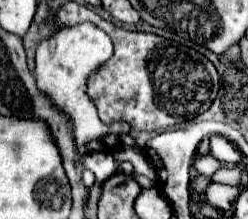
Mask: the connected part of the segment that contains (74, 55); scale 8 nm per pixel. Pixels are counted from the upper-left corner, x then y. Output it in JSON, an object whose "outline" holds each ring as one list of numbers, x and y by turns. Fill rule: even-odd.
{"outline":[[83,22,77,26,59,28,49,38,41,40,37,44,37,58,35,58,35,80,39,90,43,90,59,110,71,116,75,126,75,144,81,154,101,150,101,152,113,152,119,144,119,136,129,132,127,122,113,122,103,124,97,116,97,108,91,102,91,98,85,94,87,76,107,58,111,58,111,38,91,22]]}

